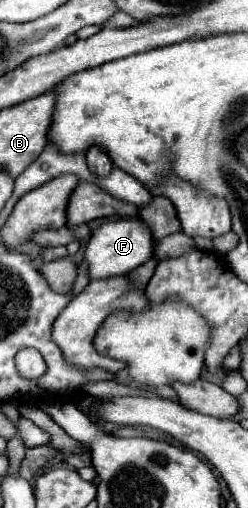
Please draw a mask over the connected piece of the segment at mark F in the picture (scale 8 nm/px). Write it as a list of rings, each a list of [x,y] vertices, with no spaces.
[[[118,219],[118,221],[106,221],[102,223],[94,233],[86,247],[86,261],[90,265],[90,277],[102,279],[110,275],[124,275],[132,269],[140,267],[148,259],[152,259],[154,251],[154,237],[150,227],[140,219]]]

